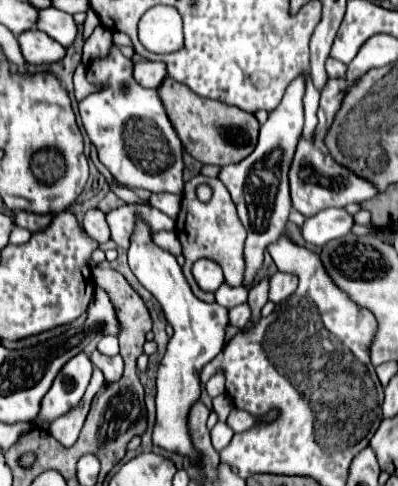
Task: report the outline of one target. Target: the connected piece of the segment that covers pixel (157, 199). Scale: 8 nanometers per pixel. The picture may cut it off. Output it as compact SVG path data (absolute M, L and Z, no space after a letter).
M152 194L150 196L150 204L158 210L162 210L166 216L176 218L178 210L180 210L180 196L178 194Z

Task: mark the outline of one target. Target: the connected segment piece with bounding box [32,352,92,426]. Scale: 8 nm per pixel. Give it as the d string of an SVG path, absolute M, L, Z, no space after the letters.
M86 352L76 354L62 370L58 372L52 388L42 400L42 410L38 418L32 422L36 426L38 420L56 420L58 416L66 414L68 410L76 408L78 402L82 400L86 386L92 376L92 364L90 356Z

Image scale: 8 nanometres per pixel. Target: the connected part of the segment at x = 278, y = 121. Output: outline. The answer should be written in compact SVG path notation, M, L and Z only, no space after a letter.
M302 72L292 80L292 84L286 88L286 94L280 102L280 106L270 112L268 120L260 126L260 140L258 146L250 156L246 156L238 164L224 166L220 172L220 180L228 188L232 202L238 208L238 216L248 230L248 240L246 240L246 278L242 286L250 286L254 280L256 270L262 266L266 246L276 242L280 234L284 232L284 226L288 222L288 214L292 208L290 202L290 188L288 188L288 172L290 164L298 146L298 140L302 136L302 126L304 126L304 94L306 94L306 78L308 74Z

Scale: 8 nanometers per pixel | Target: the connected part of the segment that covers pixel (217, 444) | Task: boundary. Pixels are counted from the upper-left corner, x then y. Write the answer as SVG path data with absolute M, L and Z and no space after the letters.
M218 422L218 424L210 430L210 436L212 436L212 446L220 452L222 448L228 446L228 442L230 442L232 436L234 436L234 432L228 428L228 424Z

